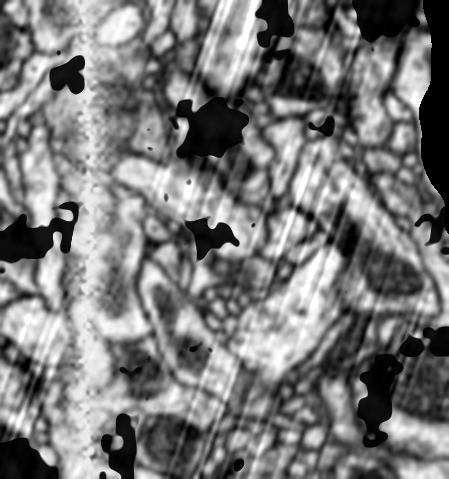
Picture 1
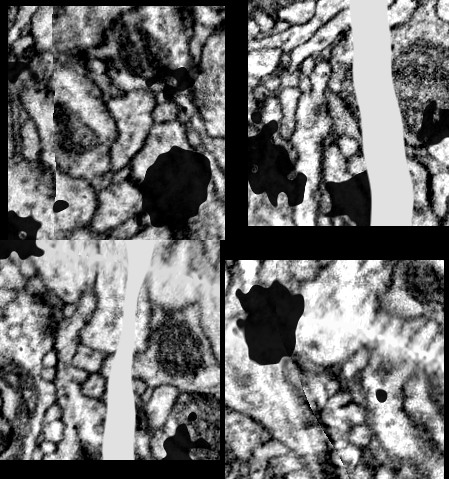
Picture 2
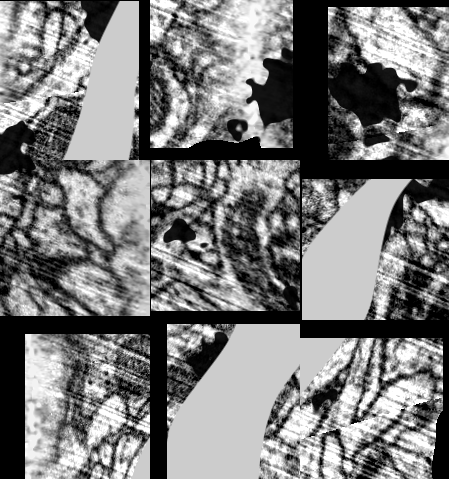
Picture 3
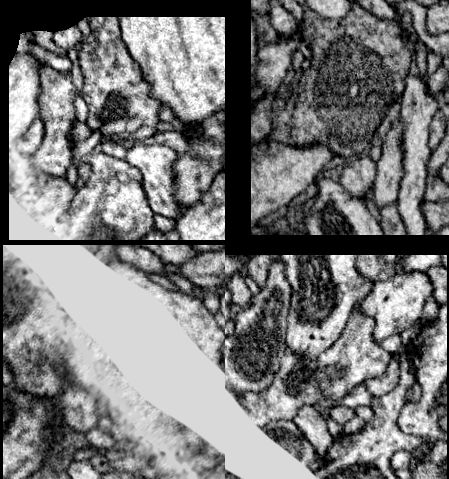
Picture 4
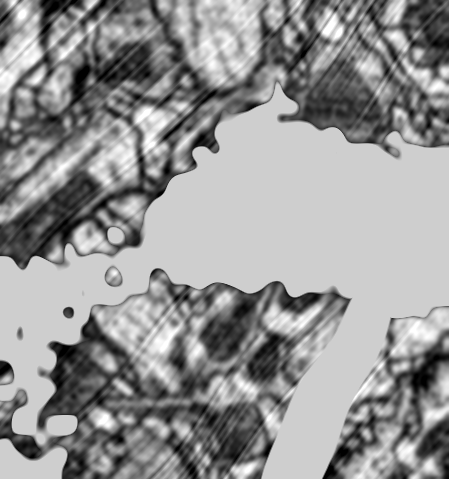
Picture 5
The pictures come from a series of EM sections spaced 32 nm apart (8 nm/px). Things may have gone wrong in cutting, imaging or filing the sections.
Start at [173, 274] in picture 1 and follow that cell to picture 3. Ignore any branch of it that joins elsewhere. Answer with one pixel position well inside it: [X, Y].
[69, 30]

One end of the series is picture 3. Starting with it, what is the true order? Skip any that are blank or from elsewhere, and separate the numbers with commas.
3, 2, 1, 5, 4

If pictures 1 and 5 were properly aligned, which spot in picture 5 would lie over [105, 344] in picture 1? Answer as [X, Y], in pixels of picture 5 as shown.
[301, 336]

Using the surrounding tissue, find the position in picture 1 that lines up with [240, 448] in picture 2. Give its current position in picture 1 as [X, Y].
[201, 424]

